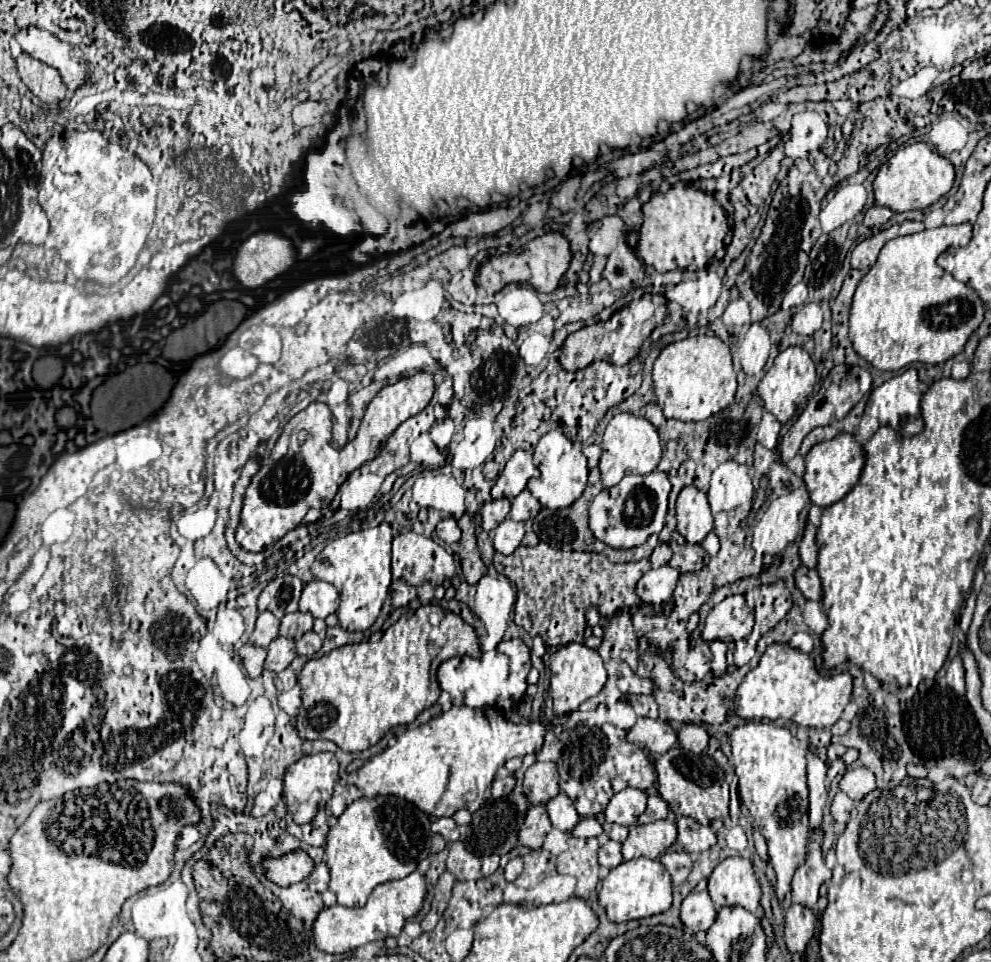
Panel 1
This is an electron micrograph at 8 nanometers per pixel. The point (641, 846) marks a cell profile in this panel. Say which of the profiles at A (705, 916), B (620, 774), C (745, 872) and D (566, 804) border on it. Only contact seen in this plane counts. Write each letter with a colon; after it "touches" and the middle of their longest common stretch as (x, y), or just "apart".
A: apart
B: apart
C: apart
D: apart

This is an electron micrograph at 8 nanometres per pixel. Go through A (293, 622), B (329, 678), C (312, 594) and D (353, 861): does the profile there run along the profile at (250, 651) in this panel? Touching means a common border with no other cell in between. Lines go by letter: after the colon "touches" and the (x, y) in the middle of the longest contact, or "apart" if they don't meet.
A: apart
B: apart
C: apart
D: apart

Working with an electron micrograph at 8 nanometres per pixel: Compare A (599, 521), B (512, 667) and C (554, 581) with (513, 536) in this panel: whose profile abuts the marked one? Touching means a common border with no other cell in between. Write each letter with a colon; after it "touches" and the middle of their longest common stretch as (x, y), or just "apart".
A: apart
B: apart
C: touches (508, 554)

